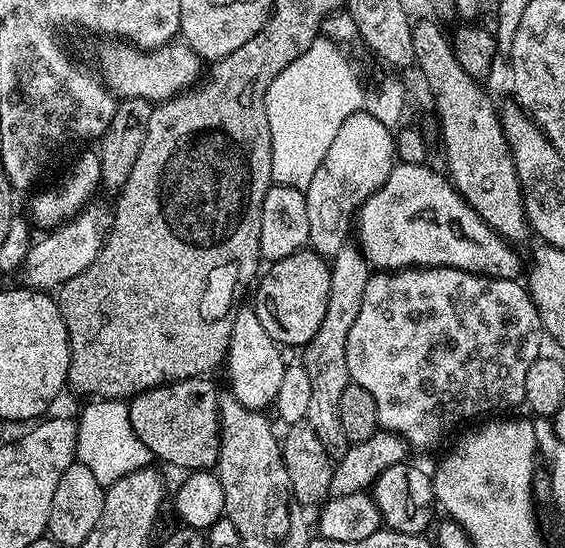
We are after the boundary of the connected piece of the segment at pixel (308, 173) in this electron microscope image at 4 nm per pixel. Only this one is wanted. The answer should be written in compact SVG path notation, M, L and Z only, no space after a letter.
M318 39L310 47L310 51L305 51L304 54L298 55L298 59L294 59L294 63L290 63L285 69L276 76L270 83L270 87L266 91L266 119L270 123L270 147L272 148L272 180L277 185L285 185L286 187L294 187L295 189L305 190L307 185L314 178L314 173L321 166L323 159L326 157L326 153L330 150L330 145L334 141L334 135L337 135L338 131L342 128L342 123L349 119L350 115L354 115L356 112L362 112L367 110L377 117L386 126L395 126L395 121L399 119L400 115L406 111L404 100L404 85L401 78L396 75L395 77L388 77L380 85L380 90L376 93L376 98L368 104L368 93L364 90L364 85L360 82L360 77L356 74L356 69L352 66L352 61L343 53L345 51L339 44L334 41Z

